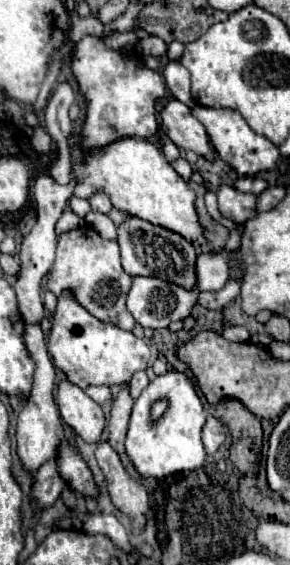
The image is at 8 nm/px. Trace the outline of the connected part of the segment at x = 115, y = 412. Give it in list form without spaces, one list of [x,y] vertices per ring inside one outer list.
[[[128,388],[120,390],[120,394],[112,402],[112,414],[108,420],[108,432],[110,432],[110,446],[120,454],[126,456],[124,440],[128,432],[128,420],[130,420],[130,410],[132,410],[134,400],[128,394]]]

